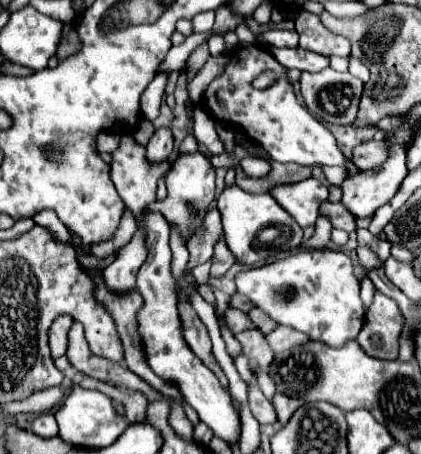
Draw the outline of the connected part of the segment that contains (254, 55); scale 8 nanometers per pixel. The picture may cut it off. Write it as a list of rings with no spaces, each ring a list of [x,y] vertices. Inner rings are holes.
[[[239,45],[239,49],[233,49],[229,53],[229,63],[225,65],[223,73],[217,75],[205,89],[203,109],[215,121],[239,127],[251,141],[259,143],[277,163],[299,163],[305,167],[343,165],[351,175],[359,171],[341,153],[333,133],[323,123],[319,123],[305,107],[299,105],[293,91],[293,83],[287,77],[287,69],[281,63],[277,63],[277,59],[265,47]],[[265,69],[275,71],[281,79],[273,87],[259,91],[251,83]]]

